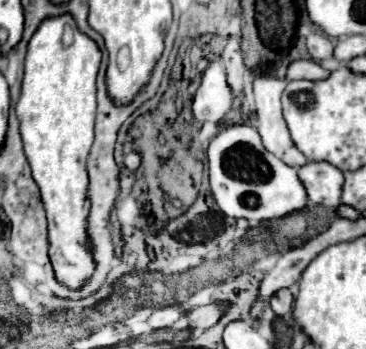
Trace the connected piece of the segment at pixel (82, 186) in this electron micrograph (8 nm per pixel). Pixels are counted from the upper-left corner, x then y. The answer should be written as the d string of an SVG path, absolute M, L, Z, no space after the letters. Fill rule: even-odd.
M71 16L47 18L33 34L25 58L25 76L21 86L21 98L17 102L17 118L21 124L21 136L25 142L25 156L31 166L33 180L41 190L41 202L47 212L49 222L49 260L55 270L55 278L59 284L71 290L83 288L83 284L95 272L95 258L93 258L93 244L87 230L89 218L89 174L87 174L87 156L93 144L93 124L95 124L95 92L77 92L81 86L87 86L91 70L99 70L101 52L93 40L81 34L75 26ZM71 34L71 44L63 44L63 36Z

